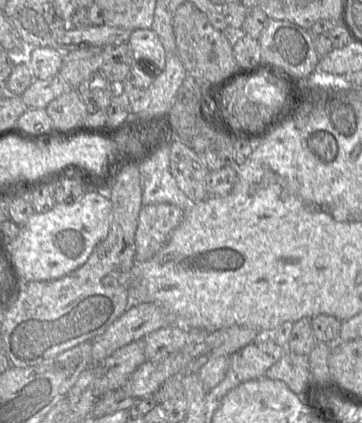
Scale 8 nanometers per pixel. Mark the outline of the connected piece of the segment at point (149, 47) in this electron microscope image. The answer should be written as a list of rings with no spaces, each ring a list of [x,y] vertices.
[[[138,29],[132,31],[127,45],[135,63],[141,63],[144,68],[153,72],[162,71],[166,65],[165,49],[153,29]]]

